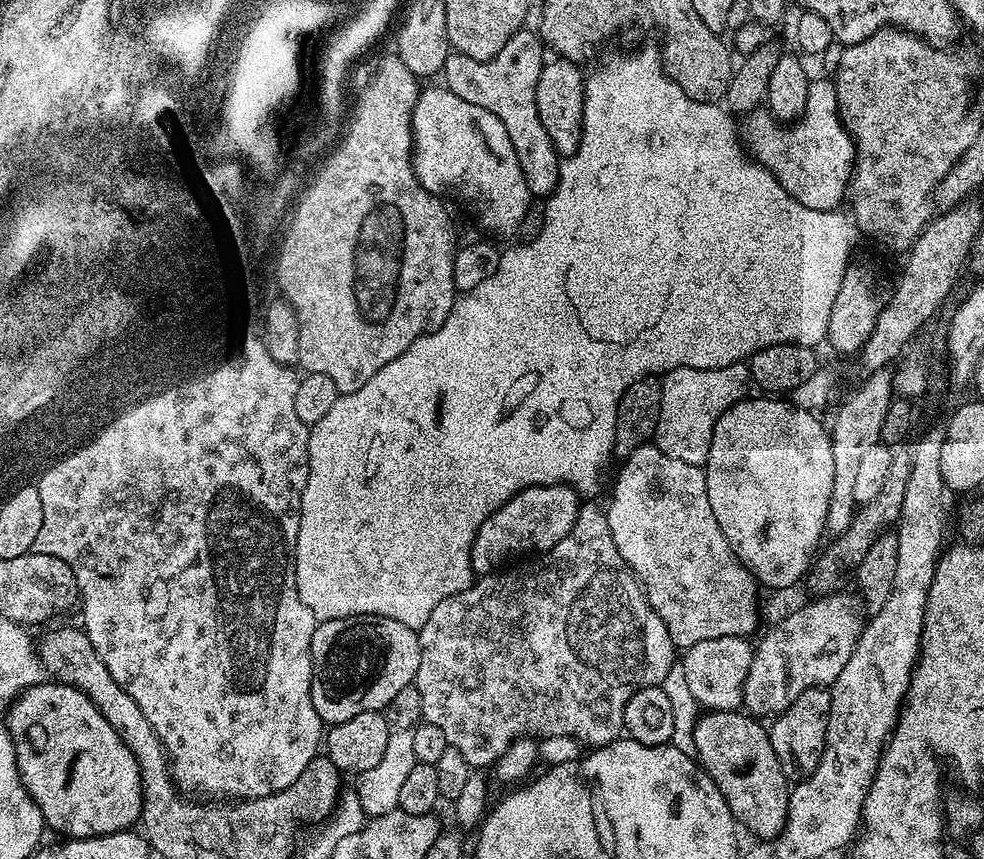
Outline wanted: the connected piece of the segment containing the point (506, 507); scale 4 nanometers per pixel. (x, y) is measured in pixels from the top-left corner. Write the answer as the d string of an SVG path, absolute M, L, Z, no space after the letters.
M547 484L537 488L527 488L516 496L511 496L502 507L494 510L482 522L472 543L472 570L476 574L491 574L507 565L511 556L524 558L529 554L549 552L570 530L582 507L582 497L568 484Z

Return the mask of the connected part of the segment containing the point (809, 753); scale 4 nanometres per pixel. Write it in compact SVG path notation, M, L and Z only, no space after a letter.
M827 687L808 688L784 712L771 721L768 737L778 754L782 774L789 782L805 780L818 766L822 750L826 746L826 730L830 722L831 691Z

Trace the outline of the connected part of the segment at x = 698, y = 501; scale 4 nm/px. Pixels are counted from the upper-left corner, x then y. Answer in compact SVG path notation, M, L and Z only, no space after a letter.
M649 442L623 457L616 485L612 488L612 501L606 507L610 534L618 554L636 573L637 580L648 595L648 605L662 618L677 649L686 650L698 642L710 638L731 636L751 637L756 623L762 620L762 612L756 609L758 581L743 562L734 554L714 510L710 510L710 498L706 494L706 478L703 467L690 462L678 462L670 454L662 454L655 443Z

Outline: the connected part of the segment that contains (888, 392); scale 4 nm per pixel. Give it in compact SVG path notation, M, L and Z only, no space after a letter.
M891 371L871 373L865 380L868 381L837 410L836 421L830 424L834 454L834 490L830 494L830 506L826 510L824 527L827 535L832 538L841 536L856 517L858 505L854 498L854 485L856 485L862 457L870 450L870 446L881 443L882 421L886 419L888 407L894 399Z

